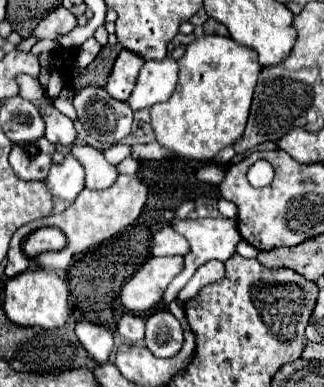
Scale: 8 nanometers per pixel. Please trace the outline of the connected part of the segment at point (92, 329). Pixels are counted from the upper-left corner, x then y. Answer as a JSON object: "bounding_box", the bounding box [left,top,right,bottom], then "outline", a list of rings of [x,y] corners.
{"bounding_box":[75,322,113,366],"outline":[[[77,322],[75,334],[95,364],[101,366],[109,360],[113,350],[113,334],[107,328],[89,322]]]}

